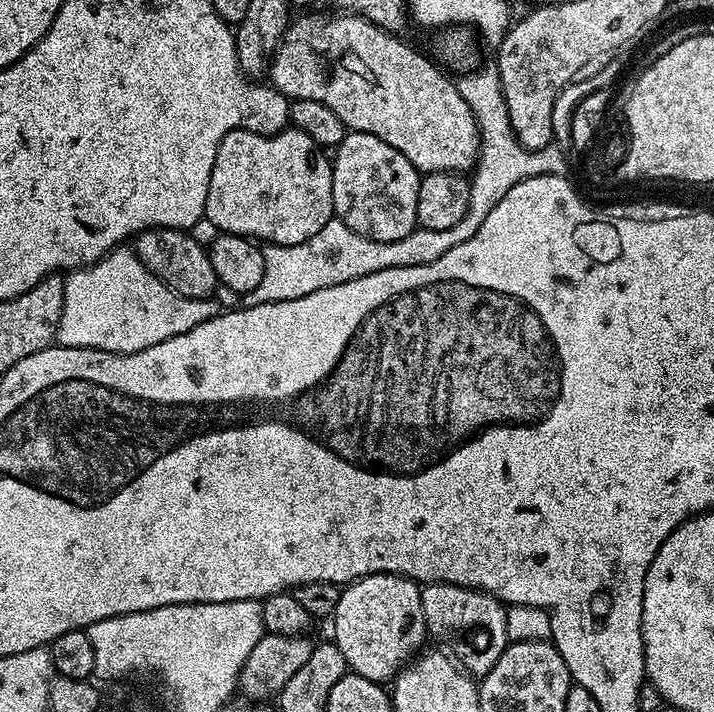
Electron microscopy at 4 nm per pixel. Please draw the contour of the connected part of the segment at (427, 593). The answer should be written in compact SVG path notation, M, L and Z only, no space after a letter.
M438 582L420 589L422 614L431 639L441 640L443 647L458 661L461 668L473 678L482 678L502 658L510 641L506 634L507 607L497 596L457 584Z

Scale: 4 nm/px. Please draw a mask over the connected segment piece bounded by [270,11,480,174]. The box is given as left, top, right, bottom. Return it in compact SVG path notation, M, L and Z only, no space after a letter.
M311 12L300 14L297 20L295 17L289 23L288 29L284 32L284 39L281 40L276 52L270 57L271 87L275 88L281 97L288 96L289 101L309 100L310 102L322 102L322 106L330 106L330 110L334 110L334 114L338 114L338 118L342 118L345 129L353 132L374 134L374 138L382 138L382 142L394 146L394 150L402 153L413 164L417 172L421 174L430 172L471 173L472 169L476 167L476 159L480 153L480 135L478 134L478 126L474 122L474 114L470 110L470 106L466 106L466 98L462 98L462 94L456 88L455 83L451 79L448 81L447 78L449 79L449 77L431 59L428 61L422 53L415 52L406 41L400 40L404 38L387 32L386 29L380 28L374 22L370 22L365 16L353 16L351 14L327 16L324 12Z

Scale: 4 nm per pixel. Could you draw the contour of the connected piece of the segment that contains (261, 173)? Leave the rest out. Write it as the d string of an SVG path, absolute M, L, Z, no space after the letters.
M288 126L278 134L263 137L259 134L252 134L250 130L246 130L243 127L239 127L233 128L231 132L227 132L222 138L222 142L218 146L218 154L214 158L214 170L210 174L210 190L206 194L206 210L204 211L204 220L207 223L212 223L214 227L220 228L216 230L229 236L246 236L257 242L294 246L298 242L306 242L306 238L314 238L314 234L318 234L318 230L322 230L322 226L326 226L326 222L330 222L333 218L332 161L326 155L325 149L316 144L314 138L310 138L310 134Z

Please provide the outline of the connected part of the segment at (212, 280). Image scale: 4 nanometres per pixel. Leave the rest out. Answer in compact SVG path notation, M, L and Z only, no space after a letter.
M149 228L135 237L136 257L166 286L178 294L195 300L207 300L215 293L218 281L210 266L208 249L192 237L193 233L178 228Z

